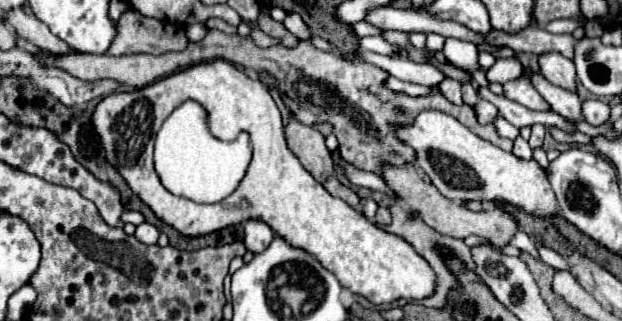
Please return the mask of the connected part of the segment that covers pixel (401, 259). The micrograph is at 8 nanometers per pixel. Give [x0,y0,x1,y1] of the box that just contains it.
[92,59,436,305]

